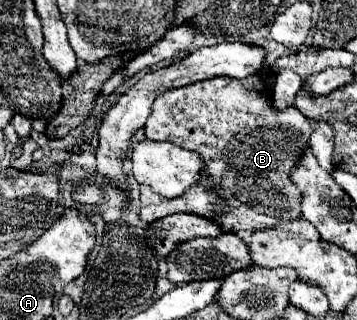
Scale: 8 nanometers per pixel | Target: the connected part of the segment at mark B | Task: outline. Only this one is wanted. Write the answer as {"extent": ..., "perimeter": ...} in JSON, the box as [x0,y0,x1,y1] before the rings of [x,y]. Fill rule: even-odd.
{"extent":[139,71,311,233],"perimeter":[[[261,71],[245,79],[215,77],[209,81],[197,81],[181,89],[171,89],[155,99],[153,113],[145,123],[147,139],[169,141],[189,151],[195,151],[205,161],[205,177],[213,181],[213,189],[205,189],[205,185],[193,185],[193,189],[187,189],[187,193],[175,197],[175,201],[169,201],[153,192],[149,186],[140,184],[139,219],[143,223],[151,223],[176,213],[193,213],[217,221],[223,233],[237,233],[267,229],[271,225],[279,225],[301,217],[301,191],[289,181],[289,171],[295,167],[297,159],[301,157],[301,151],[309,145],[311,127],[307,123],[307,117],[297,107],[277,111],[273,107],[269,93],[263,93],[259,87],[265,87]]]}

